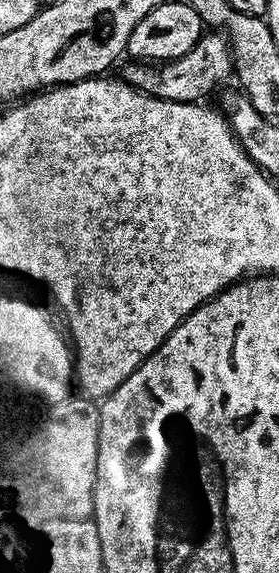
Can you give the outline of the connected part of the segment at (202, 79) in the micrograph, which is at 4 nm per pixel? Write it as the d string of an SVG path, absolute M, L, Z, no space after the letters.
M218 30L207 31L198 39L191 52L175 60L130 63L134 64L121 65L121 79L147 92L149 96L159 96L165 100L201 101L209 92L216 91L229 76L231 79L234 72L234 54L230 49L230 41Z

